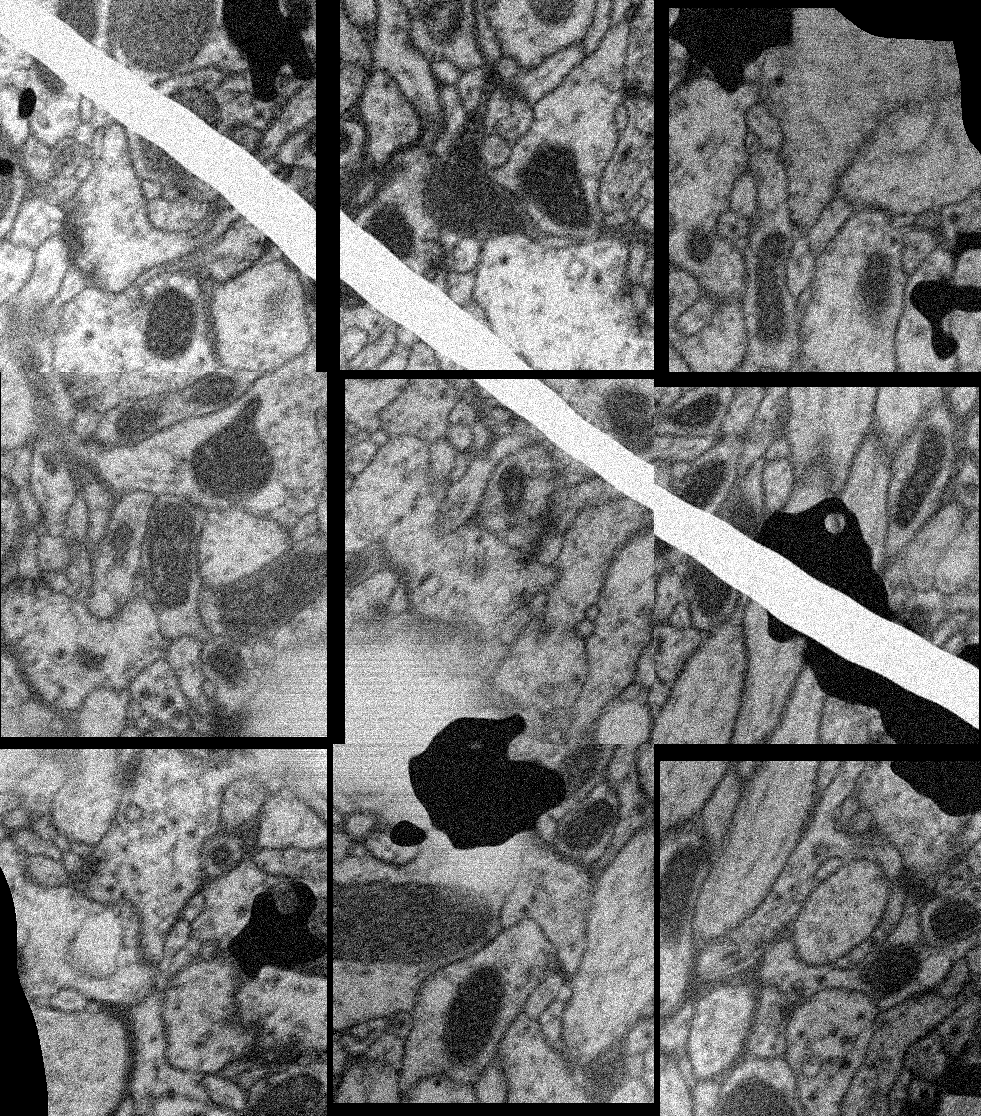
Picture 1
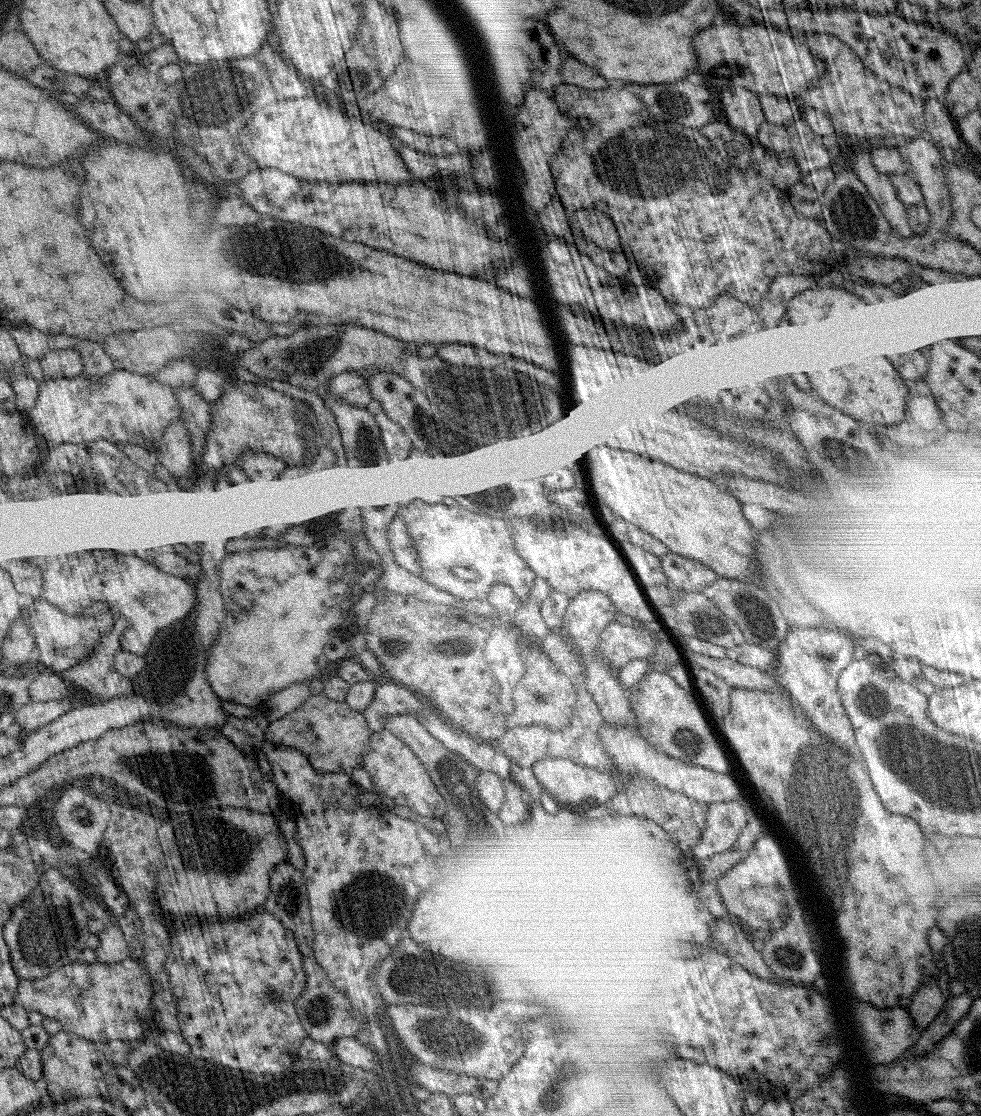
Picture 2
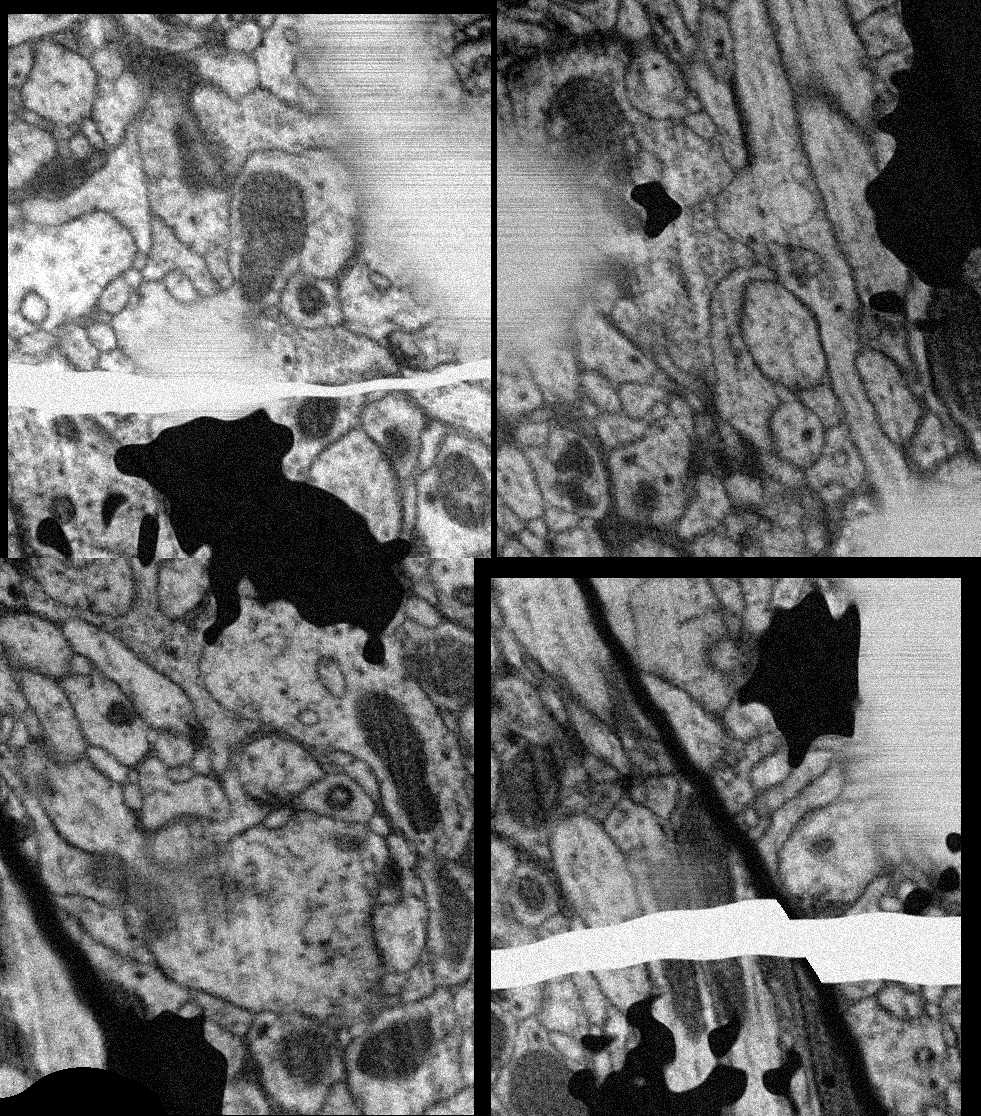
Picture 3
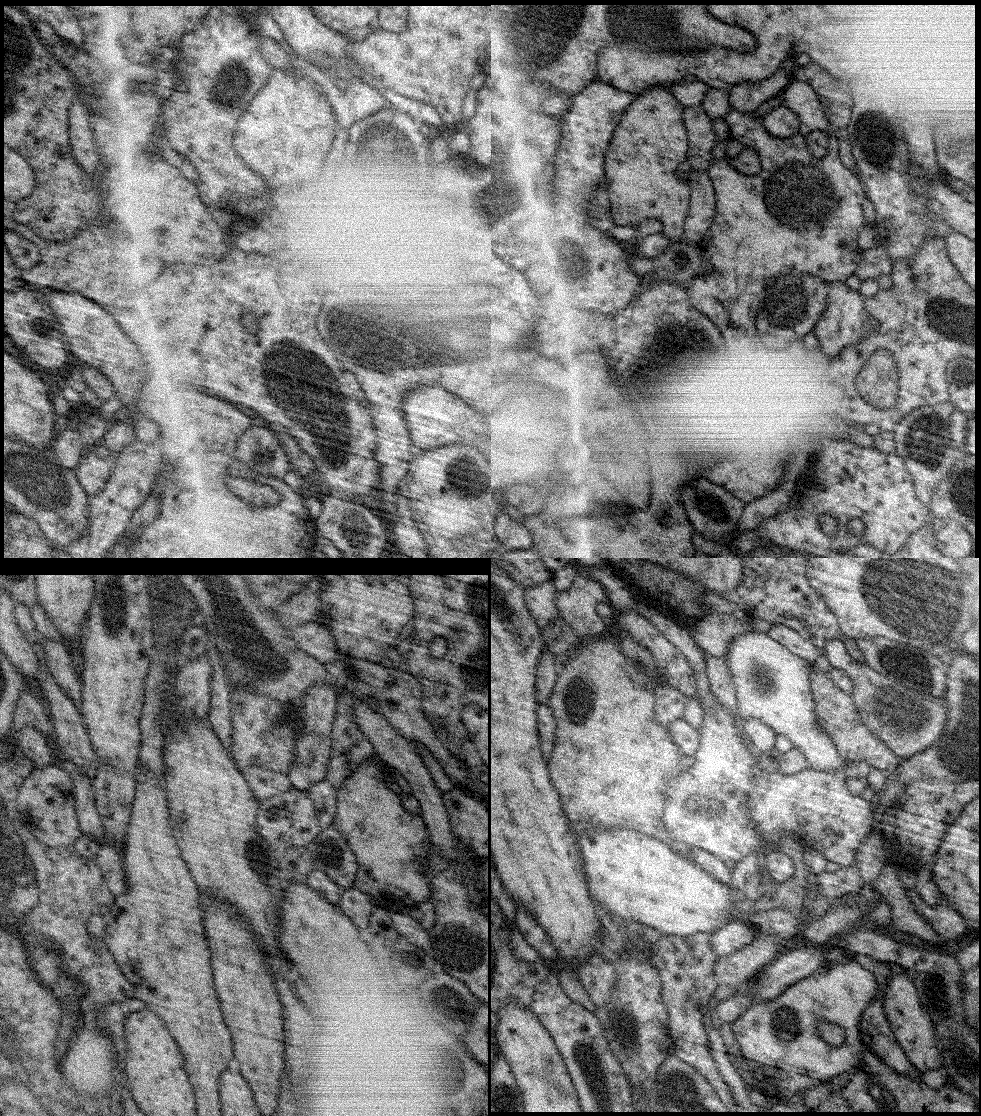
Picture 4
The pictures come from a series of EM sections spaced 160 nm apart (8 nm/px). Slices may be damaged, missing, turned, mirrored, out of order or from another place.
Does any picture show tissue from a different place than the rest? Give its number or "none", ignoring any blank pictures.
none

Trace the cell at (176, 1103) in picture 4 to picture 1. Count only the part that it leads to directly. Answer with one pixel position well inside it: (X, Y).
(840, 916)

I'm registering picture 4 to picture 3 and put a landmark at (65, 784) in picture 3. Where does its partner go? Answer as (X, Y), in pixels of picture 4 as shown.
(481, 956)

